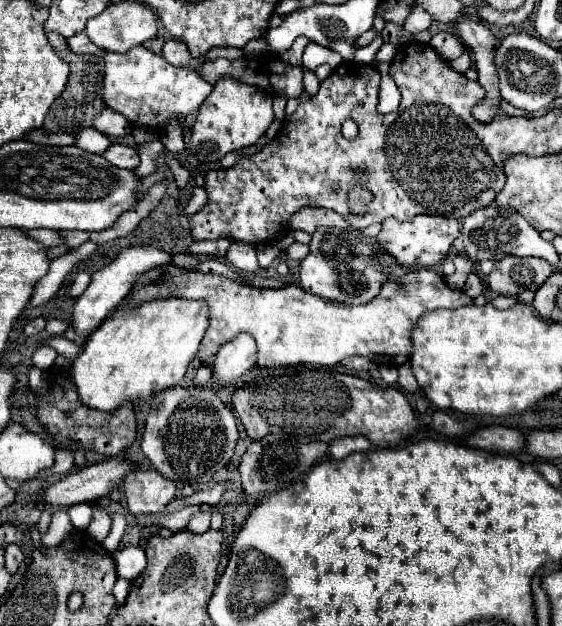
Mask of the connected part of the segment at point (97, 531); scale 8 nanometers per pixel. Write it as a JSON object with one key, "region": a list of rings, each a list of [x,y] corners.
{"region":[[[95,504],[95,522],[91,522],[91,526],[87,528],[87,532],[89,532],[95,540],[101,542],[101,540],[107,538],[109,530],[111,530],[111,518],[109,518],[109,514],[107,514],[101,506]]]}

